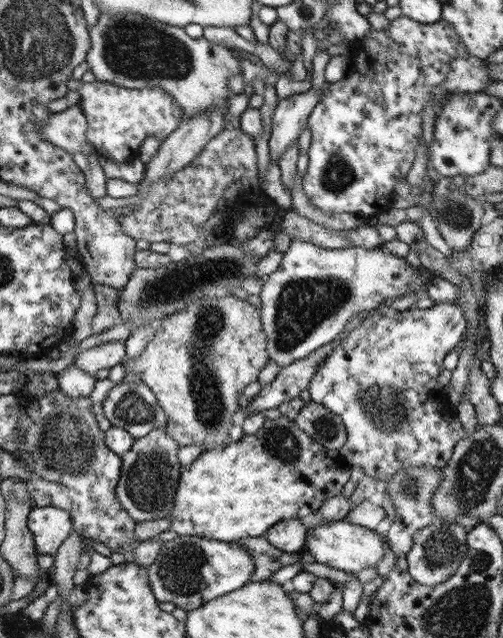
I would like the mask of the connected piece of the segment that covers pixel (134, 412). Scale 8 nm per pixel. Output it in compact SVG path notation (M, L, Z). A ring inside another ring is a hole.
M141 382L113 384L100 405L110 426L125 430L134 439L166 425L164 410L157 404L151 389Z

